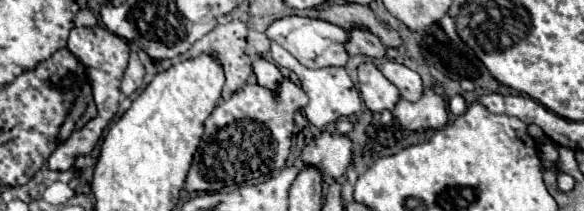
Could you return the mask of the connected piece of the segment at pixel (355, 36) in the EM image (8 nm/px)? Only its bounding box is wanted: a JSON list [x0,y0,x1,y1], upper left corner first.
[346,30,386,60]

